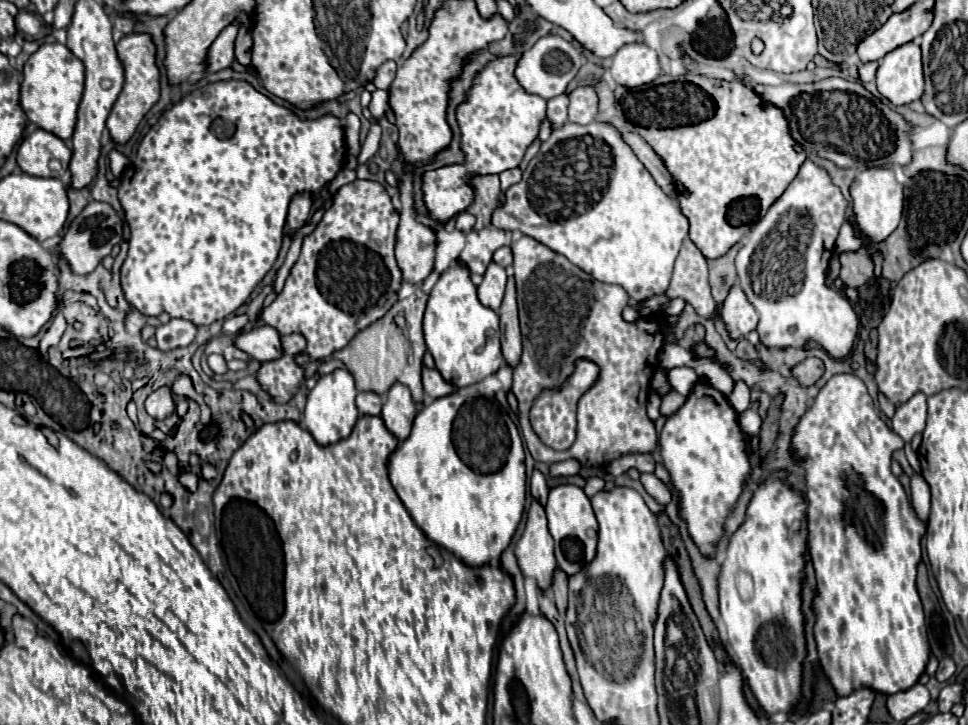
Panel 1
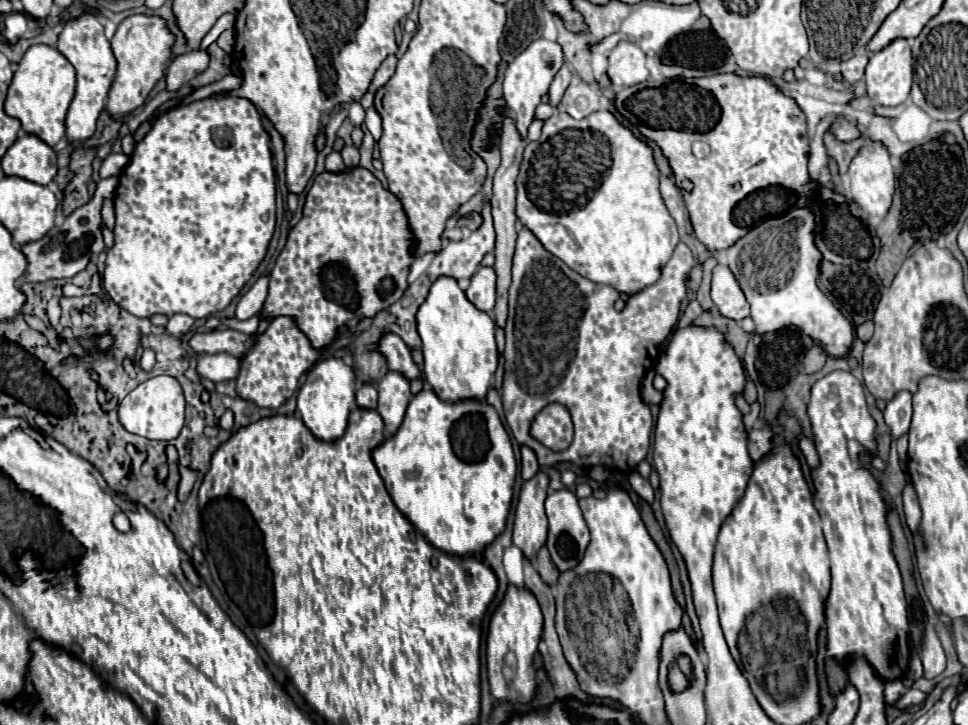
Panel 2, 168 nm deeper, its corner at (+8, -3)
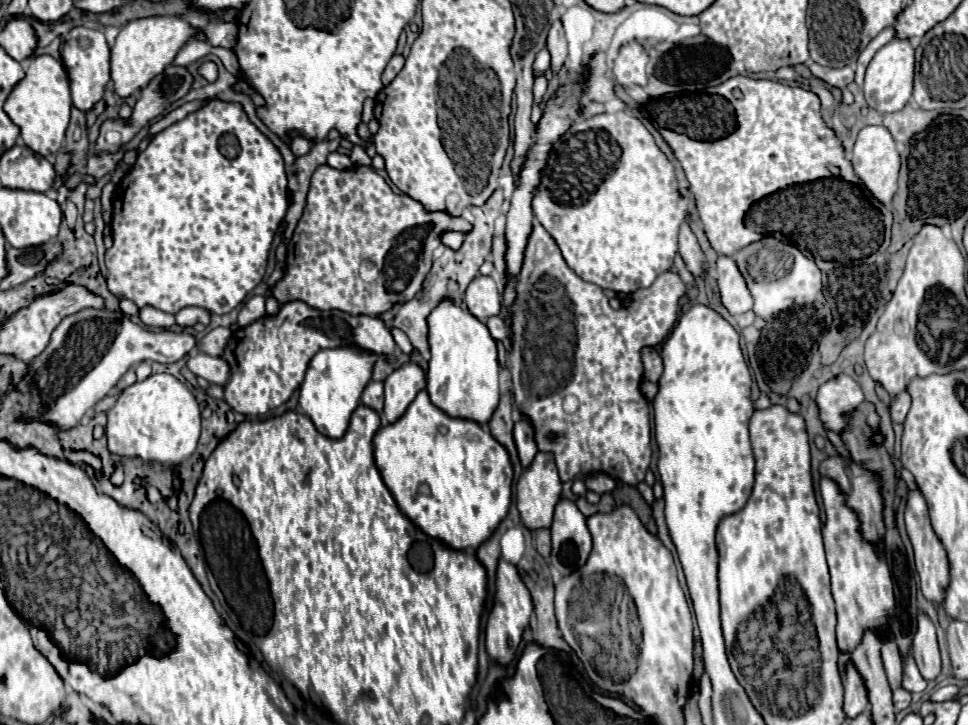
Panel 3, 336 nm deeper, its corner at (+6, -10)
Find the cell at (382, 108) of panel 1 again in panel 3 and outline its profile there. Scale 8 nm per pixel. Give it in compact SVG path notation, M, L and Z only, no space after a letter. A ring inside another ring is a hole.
M356 145L352 148L350 159L354 165L371 165L371 158L366 153L364 147Z

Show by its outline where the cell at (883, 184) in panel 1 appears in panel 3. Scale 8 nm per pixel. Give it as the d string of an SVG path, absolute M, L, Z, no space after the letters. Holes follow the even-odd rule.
M864 126L858 132L854 150L852 150L852 166L856 176L860 176L862 184L872 192L872 196L888 204L898 188L898 170L900 170L900 154L896 148L896 142L886 126Z

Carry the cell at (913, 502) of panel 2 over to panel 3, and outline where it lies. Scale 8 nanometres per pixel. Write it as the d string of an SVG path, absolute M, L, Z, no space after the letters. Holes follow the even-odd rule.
M914 490L908 494L908 502L906 502L906 530L914 548L914 560L916 560L916 570L920 576L920 588L926 600L940 604L944 600L946 588L950 584L950 566L948 566L948 556L946 550L940 542L940 538L936 536L930 518L928 518L928 508L926 508L926 500L922 496L920 490Z

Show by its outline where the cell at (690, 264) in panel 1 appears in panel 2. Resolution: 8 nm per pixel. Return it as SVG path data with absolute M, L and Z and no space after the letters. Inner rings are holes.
M526 227L518 229L514 265L512 265L512 285L510 285L510 315L506 323L506 349L504 349L504 387L502 403L506 423L520 445L534 449L540 465L572 463L578 467L602 465L616 471L634 471L636 465L648 455L650 433L652 433L652 413L650 407L640 397L640 385L648 369L658 361L658 351L664 339L672 333L674 323L680 317L680 305L686 299L686 279L690 269L696 265L688 245L678 243L674 255L664 265L660 279L632 295L624 311L616 311L614 303L618 291L608 285L592 283L586 277L572 271L558 257L548 253L542 243ZM546 403L562 403L572 413L574 441L564 451L552 451L530 437L530 423L534 415L546 407Z

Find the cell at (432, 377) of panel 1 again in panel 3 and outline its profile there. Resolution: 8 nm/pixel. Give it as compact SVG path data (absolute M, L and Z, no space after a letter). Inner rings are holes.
M284 302L280 304L278 314L274 316L262 316L258 320L254 320L252 324L234 330L230 342L226 344L222 358L228 362L230 366L230 378L224 384L224 400L230 408L234 408L236 412L244 414L244 416L258 416L258 414L266 414L272 408L278 408L280 404L284 404L292 392L302 384L308 362L312 360L312 356L322 350L322 348L338 348L342 344L356 344L364 350L376 352L376 354L386 354L390 360L394 360L394 350L396 350L396 342L388 330L388 326L376 316L366 316L366 314L344 314L342 310L312 310L312 306L308 306L306 302Z

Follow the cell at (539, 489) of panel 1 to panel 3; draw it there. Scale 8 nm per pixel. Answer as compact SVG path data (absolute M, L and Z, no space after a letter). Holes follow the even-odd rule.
M524 416L514 424L514 442L516 442L516 448L518 448L518 456L520 456L522 466L524 468L530 466L530 462L532 462L534 454L538 452L538 448L536 448L536 442L534 442L532 424Z

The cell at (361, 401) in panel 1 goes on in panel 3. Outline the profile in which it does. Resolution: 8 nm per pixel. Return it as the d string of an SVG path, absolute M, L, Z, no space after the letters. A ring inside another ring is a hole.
M370 382L362 392L362 404L370 406L378 414L382 414L382 408L384 408L384 384L382 382Z

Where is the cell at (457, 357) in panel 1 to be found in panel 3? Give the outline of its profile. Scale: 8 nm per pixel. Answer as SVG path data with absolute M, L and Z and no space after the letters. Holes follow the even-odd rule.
M444 300L442 304L438 304L432 314L428 316L428 324L430 324L430 350L432 350L432 358L428 362L428 394L434 406L438 406L440 410L444 410L448 416L452 418L464 418L464 420L472 420L472 422L480 422L482 426L488 424L488 420L492 418L498 400L500 400L500 392L498 392L498 350L496 350L496 340L490 336L486 324L482 324L478 318L474 318L470 312L464 312L460 306L456 306L450 300Z

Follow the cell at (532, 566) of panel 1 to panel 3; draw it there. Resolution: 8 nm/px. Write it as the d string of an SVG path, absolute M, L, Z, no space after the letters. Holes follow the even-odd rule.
M538 452L532 464L524 468L516 486L516 500L522 524L532 532L538 528L550 528L560 492L562 482L558 478L552 454Z

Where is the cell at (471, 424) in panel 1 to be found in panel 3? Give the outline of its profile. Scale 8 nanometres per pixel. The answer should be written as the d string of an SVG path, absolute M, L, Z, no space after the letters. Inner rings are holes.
M422 390L414 402L406 408L406 412L392 424L386 424L382 426L376 436L374 436L374 460L376 460L376 466L380 470L380 476L384 480L384 484L388 486L388 490L392 492L398 508L410 518L414 520L428 536L436 538L436 540L442 540L446 546L452 546L456 550L466 550L468 546L472 548L478 548L484 540L490 538L490 534L496 530L496 526L502 522L502 518L506 516L508 512L508 506L510 506L510 498L512 498L512 464L510 464L510 458L508 458L508 452L504 446L500 446L490 432L484 432L480 424L472 422L472 420L462 420L462 418L450 418L446 412L442 412L440 408L436 408L430 398L428 398L428 392Z

